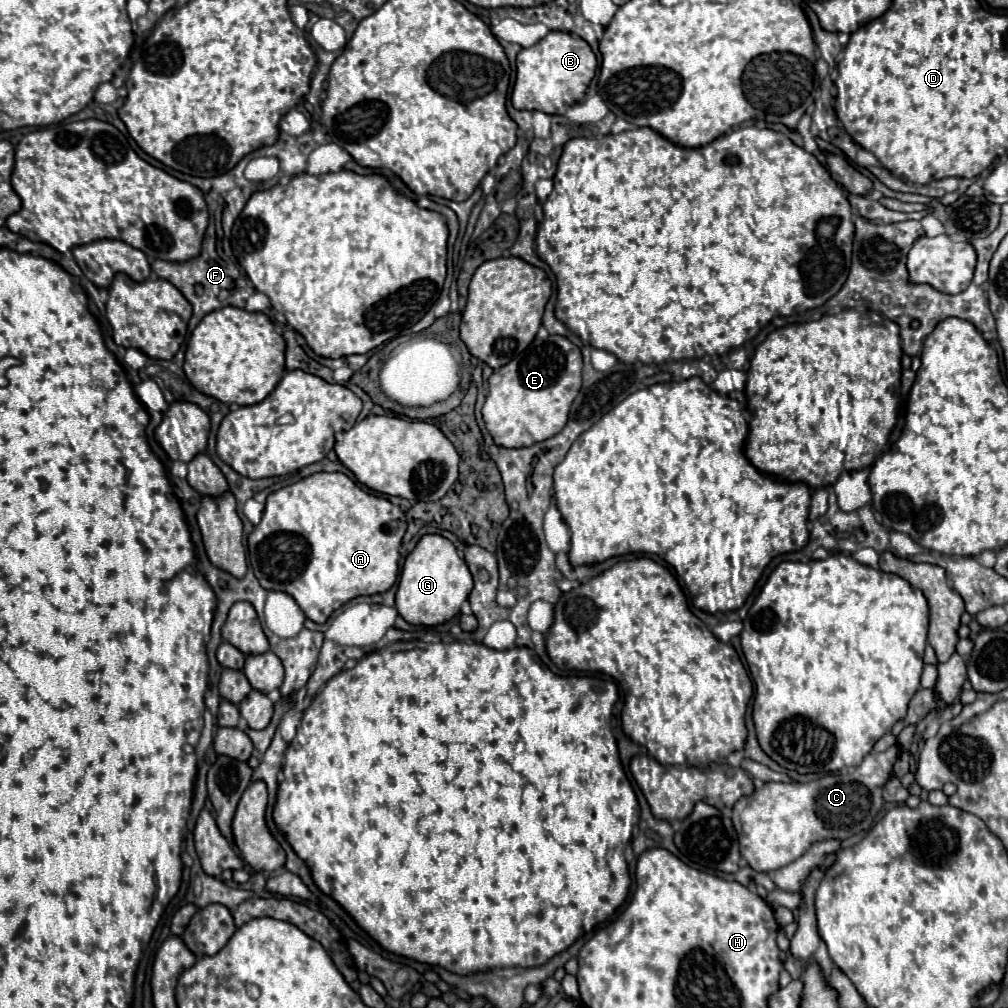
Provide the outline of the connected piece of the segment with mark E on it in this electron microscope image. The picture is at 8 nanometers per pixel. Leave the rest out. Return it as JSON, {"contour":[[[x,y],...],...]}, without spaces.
{"contour":[[[552,334],[548,340],[536,338],[522,354],[512,358],[506,366],[492,372],[488,378],[488,398],[482,408],[482,418],[486,422],[486,430],[494,438],[498,446],[504,448],[524,448],[536,442],[542,442],[554,434],[558,434],[568,420],[570,404],[578,396],[582,384],[582,354],[580,348],[574,346],[568,338]]]}

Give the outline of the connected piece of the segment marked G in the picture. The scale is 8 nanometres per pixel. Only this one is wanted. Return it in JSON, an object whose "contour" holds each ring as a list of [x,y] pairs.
{"contour":[[[426,534],[404,560],[396,590],[396,610],[408,624],[436,626],[460,612],[462,602],[470,594],[470,586],[472,574],[466,570],[466,562],[458,556],[456,546],[440,534]]]}

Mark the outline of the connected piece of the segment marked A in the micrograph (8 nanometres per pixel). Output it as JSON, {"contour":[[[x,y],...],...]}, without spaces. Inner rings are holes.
{"contour":[[[316,472],[266,498],[264,516],[248,536],[248,558],[264,590],[282,590],[290,594],[306,618],[312,622],[326,622],[330,614],[348,600],[386,592],[396,582],[398,550],[404,532],[406,516],[390,500],[366,492],[342,472]]]}

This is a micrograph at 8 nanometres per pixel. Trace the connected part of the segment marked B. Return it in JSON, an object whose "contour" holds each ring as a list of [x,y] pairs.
{"contour":[[[550,30],[534,46],[522,48],[516,56],[516,82],[512,88],[512,106],[516,110],[540,110],[546,114],[564,114],[568,106],[580,102],[590,80],[596,74],[596,54],[586,40],[568,32]]]}

